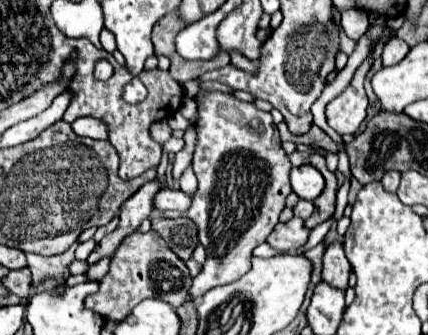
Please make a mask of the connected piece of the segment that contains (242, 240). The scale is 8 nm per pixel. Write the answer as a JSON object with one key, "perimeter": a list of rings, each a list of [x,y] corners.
{"perimeter":[[[208,92],[200,98],[198,116],[198,142],[192,162],[194,174],[198,178],[198,192],[188,210],[188,218],[198,228],[198,240],[206,248],[206,262],[202,264],[202,272],[194,278],[194,284],[190,288],[192,298],[200,298],[206,290],[238,280],[248,272],[254,246],[266,242],[268,234],[278,222],[286,196],[292,192],[288,180],[292,164],[280,146],[278,128],[272,122],[270,112],[262,112],[250,102],[236,100],[232,94]]]}

